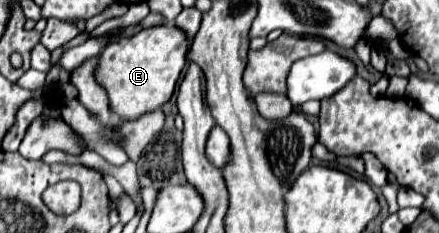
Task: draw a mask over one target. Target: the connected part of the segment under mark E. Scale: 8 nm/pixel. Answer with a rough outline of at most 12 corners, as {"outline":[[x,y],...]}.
{"outline":[[184,32],[108,44],[94,78],[132,120],[164,106],[186,64]]}

